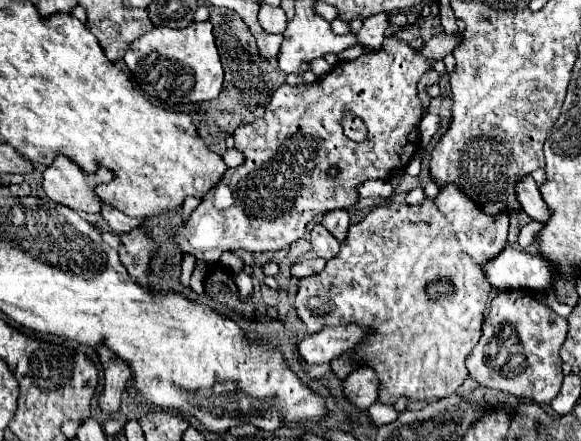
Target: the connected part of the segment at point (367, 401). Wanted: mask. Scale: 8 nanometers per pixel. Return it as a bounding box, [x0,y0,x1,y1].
[345,366,379,408]

